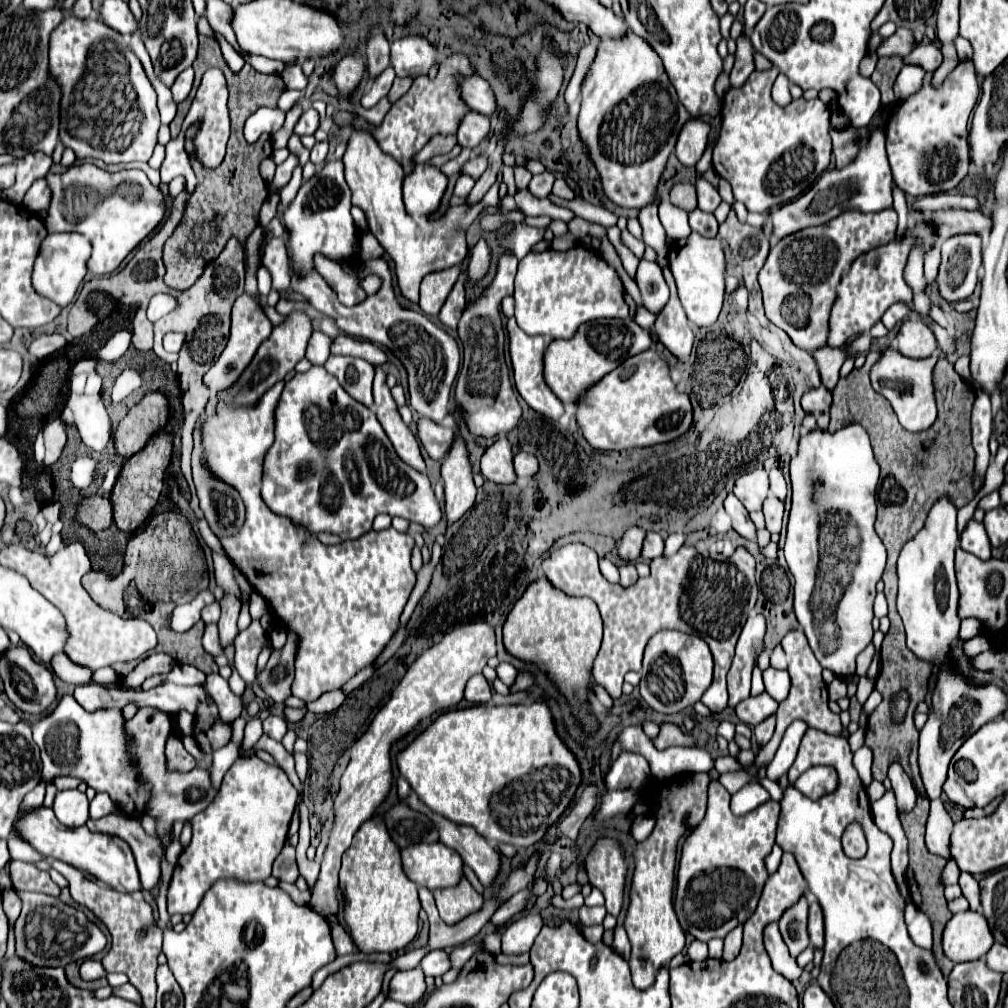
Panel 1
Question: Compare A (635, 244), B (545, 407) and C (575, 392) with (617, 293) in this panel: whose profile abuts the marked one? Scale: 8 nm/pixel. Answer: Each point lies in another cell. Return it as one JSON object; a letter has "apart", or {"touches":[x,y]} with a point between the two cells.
{"A":"apart","B":{"touches":[527,332]},"C":{"touches":[587,322]}}

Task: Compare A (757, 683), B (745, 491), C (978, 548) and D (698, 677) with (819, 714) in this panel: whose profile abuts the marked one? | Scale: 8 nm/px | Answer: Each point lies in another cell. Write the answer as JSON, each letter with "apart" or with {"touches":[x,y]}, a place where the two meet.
{"A":"apart","B":"apart","C":"apart","D":"apart"}

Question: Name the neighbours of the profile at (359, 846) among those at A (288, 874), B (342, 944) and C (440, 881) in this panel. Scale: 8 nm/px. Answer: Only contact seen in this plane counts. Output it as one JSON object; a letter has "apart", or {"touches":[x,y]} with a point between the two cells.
{"A":"apart","B":{"touches":[349,933]},"C":{"touches":[405,870]}}

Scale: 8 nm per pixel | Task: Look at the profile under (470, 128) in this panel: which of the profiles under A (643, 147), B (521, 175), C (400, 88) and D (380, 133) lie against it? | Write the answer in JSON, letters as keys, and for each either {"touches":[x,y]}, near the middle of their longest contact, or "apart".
{"A":"apart","B":"apart","C":"apart","D":{"touches":[461,121]}}

